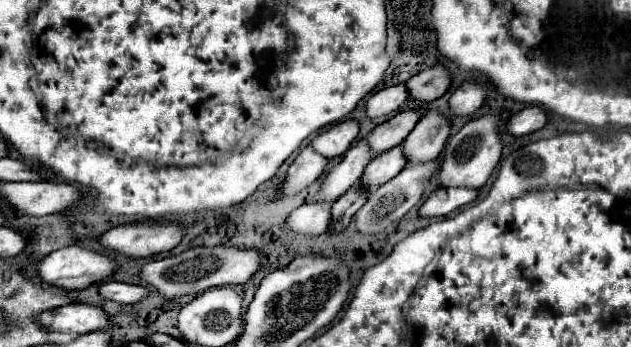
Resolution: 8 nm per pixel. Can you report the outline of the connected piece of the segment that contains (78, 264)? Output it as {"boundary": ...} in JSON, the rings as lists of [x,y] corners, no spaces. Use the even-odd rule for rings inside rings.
{"boundary":[[[70,245],[50,253],[40,265],[38,273],[42,281],[72,291],[72,289],[86,289],[94,283],[106,281],[118,269],[116,261],[110,259],[106,253]]]}

